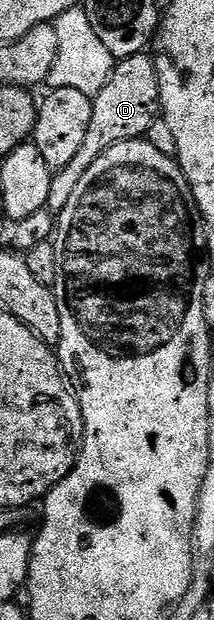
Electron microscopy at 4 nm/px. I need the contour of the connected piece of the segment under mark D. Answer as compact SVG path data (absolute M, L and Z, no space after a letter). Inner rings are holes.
M146 51L122 57L116 63L113 74L109 74L109 82L105 82L103 89L93 97L91 105L93 118L89 118L89 131L86 132L77 155L51 177L46 211L52 214L65 210L69 197L73 195L73 190L77 190L77 182L81 182L85 170L89 170L89 166L93 166L93 162L97 162L97 158L101 158L101 154L109 150L109 146L146 137L149 126L160 119L159 79L154 59Z

